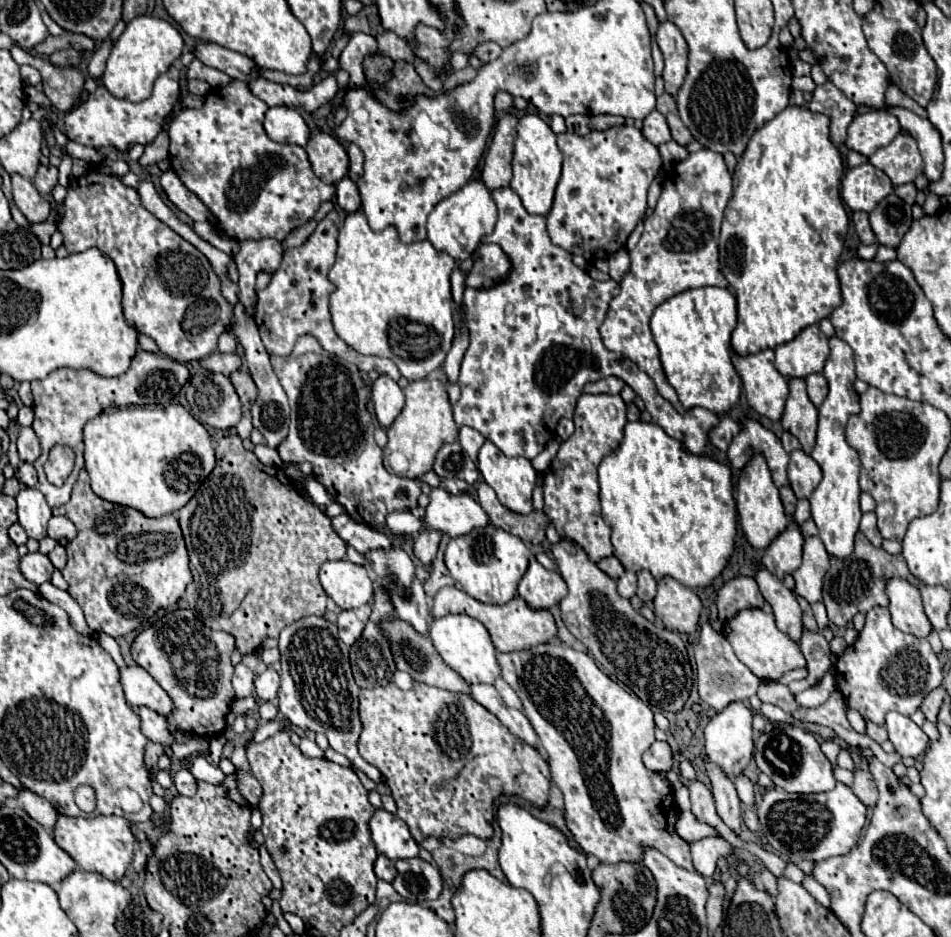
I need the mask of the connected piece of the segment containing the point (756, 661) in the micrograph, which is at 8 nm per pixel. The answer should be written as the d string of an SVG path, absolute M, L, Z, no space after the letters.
M743 609L731 617L731 621L723 623L723 635L731 643L739 661L743 661L743 665L747 665L761 681L779 679L787 671L805 667L801 649L795 641L791 641L791 637L787 637L787 633L777 629L773 613L763 613L761 609Z

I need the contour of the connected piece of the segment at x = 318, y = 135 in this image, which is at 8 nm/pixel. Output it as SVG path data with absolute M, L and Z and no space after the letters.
M313 131L305 147L313 173L323 183L339 183L349 171L349 157L343 145L325 131Z

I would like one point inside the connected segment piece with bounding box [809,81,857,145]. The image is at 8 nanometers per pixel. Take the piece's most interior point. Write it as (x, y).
(827, 99)

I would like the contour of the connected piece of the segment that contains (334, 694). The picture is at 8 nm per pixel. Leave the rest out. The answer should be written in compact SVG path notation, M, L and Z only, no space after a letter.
M305 617L287 625L279 635L281 653L281 691L279 711L293 725L323 733L329 739L331 749L345 755L355 769L363 771L371 781L381 783L381 773L369 765L357 751L357 739L361 733L359 721L359 687L349 667L349 647L337 637L337 625L323 617Z

